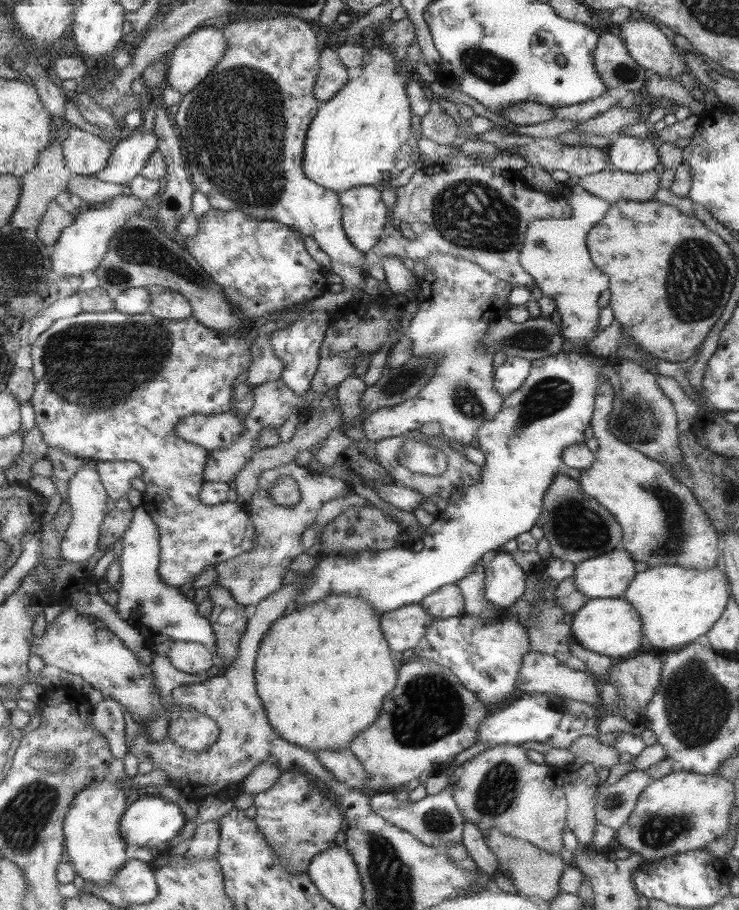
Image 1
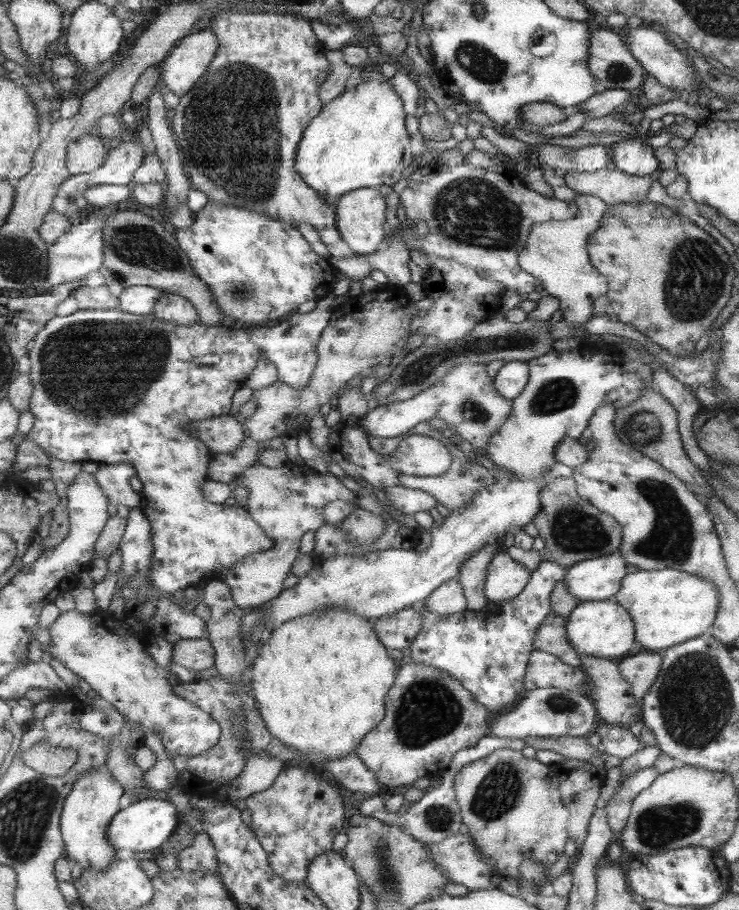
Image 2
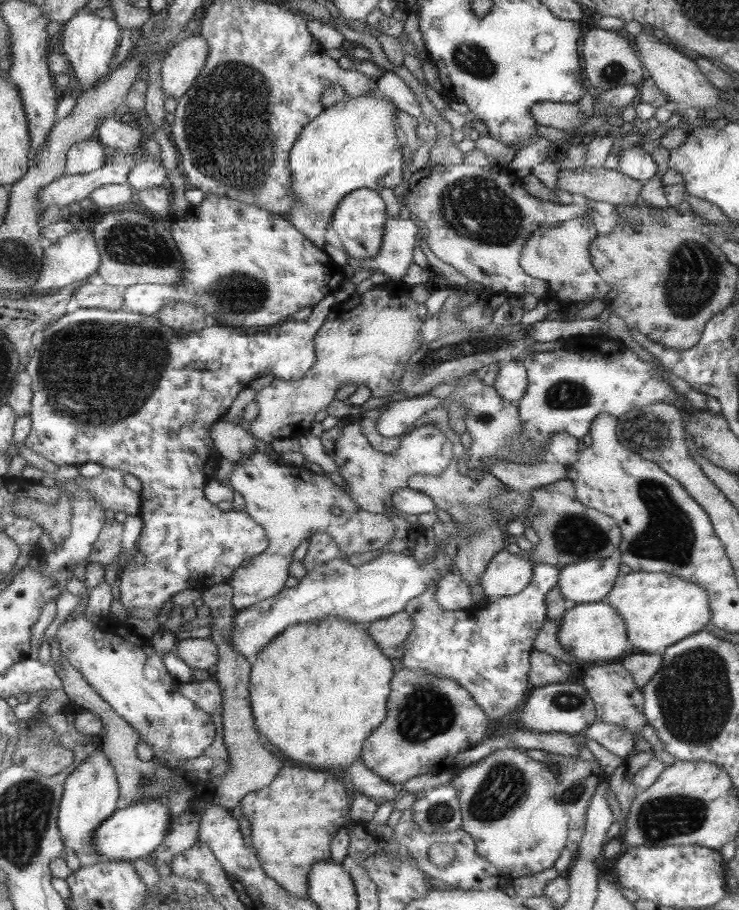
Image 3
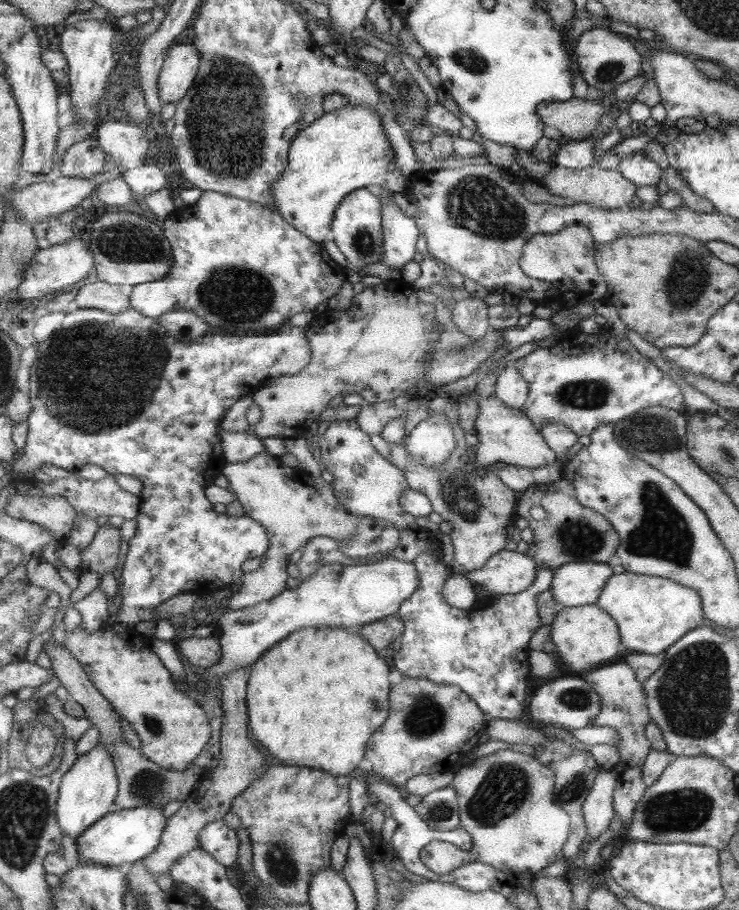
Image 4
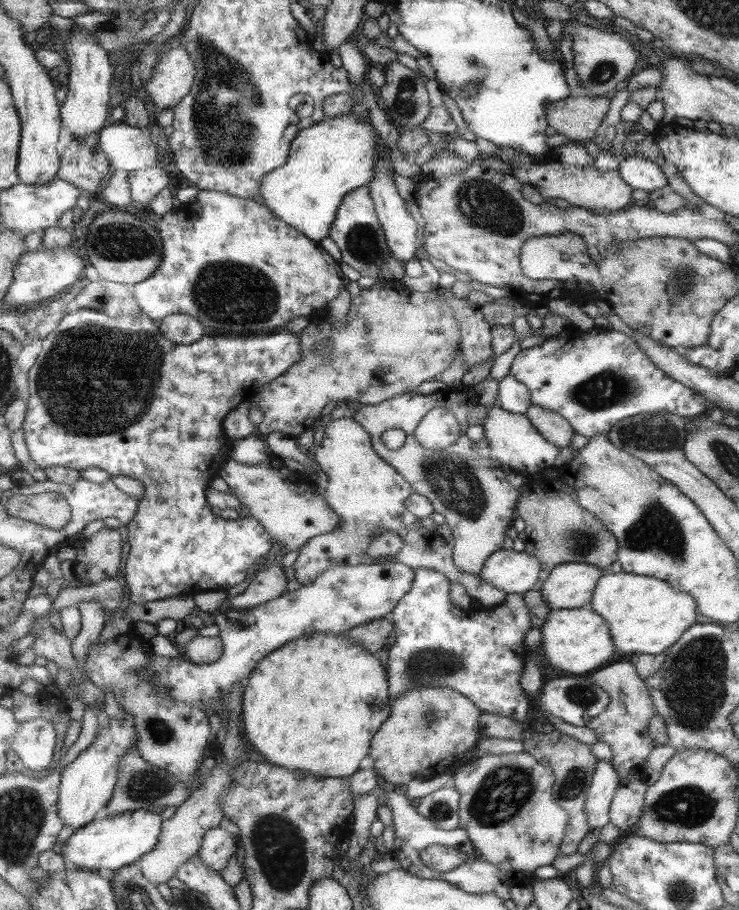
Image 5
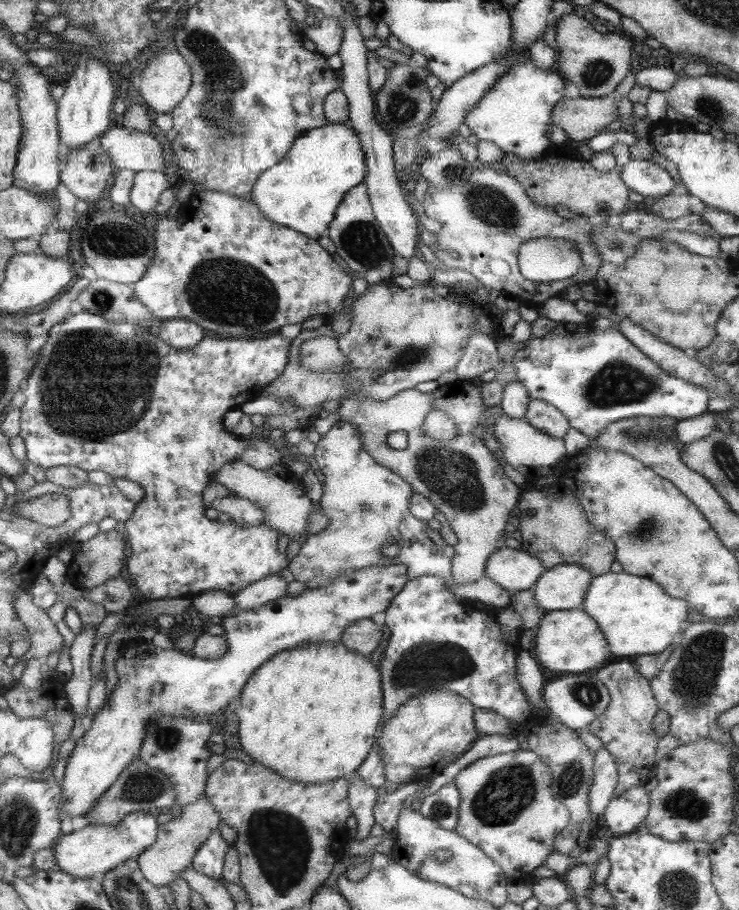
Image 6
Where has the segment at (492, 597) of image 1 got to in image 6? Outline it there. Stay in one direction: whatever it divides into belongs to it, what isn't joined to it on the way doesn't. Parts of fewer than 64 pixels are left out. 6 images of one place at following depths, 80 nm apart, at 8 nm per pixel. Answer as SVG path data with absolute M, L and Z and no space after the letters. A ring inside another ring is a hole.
M506 546L492 554L486 566L486 577L512 593L530 590L542 574L537 556Z

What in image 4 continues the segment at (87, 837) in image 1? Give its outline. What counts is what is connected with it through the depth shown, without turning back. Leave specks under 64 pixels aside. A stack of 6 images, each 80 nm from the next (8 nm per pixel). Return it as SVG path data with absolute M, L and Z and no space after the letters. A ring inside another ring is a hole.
M96 745L93 749L79 756L77 762L62 776L58 798L58 820L62 832L73 838L76 843L101 818L109 814L109 808L116 804L120 780L118 770L105 745Z

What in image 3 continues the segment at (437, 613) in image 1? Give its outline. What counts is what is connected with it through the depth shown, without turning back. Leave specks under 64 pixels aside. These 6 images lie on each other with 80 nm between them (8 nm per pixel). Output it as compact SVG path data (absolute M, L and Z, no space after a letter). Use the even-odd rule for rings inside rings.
M459 571L447 572L441 578L436 597L443 610L466 610L476 602L472 586Z

